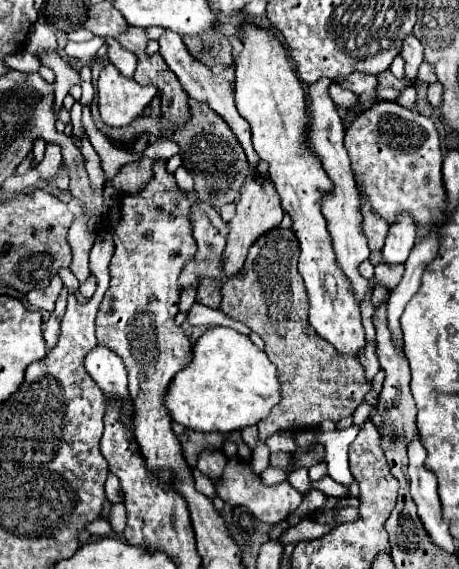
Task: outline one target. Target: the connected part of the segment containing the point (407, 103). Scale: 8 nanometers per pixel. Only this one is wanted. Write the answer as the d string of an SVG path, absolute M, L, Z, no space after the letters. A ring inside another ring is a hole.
M406 86L406 88L402 90L402 96L400 96L398 104L412 110L412 108L414 108L414 100L416 100L416 90L414 90L414 86Z

